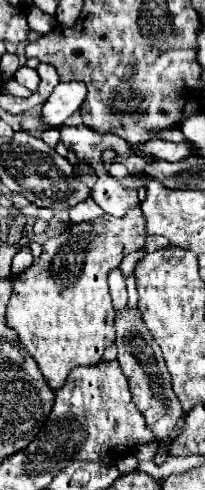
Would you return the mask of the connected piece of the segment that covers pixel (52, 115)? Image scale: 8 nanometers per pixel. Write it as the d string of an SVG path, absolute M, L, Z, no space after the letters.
M82 81L56 85L56 89L52 91L52 97L48 97L48 101L42 107L44 123L50 127L62 125L76 109L80 109L80 105L86 99L86 93L88 89Z

